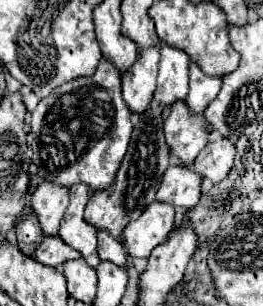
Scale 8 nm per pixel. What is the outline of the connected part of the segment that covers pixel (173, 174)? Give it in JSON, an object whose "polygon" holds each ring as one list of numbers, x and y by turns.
{"polygon":[[176,163,168,167,166,175,162,177,162,187,158,189,158,201,172,203,174,207,192,209,200,199,202,189,202,175,194,171,192,165,182,167]]}

